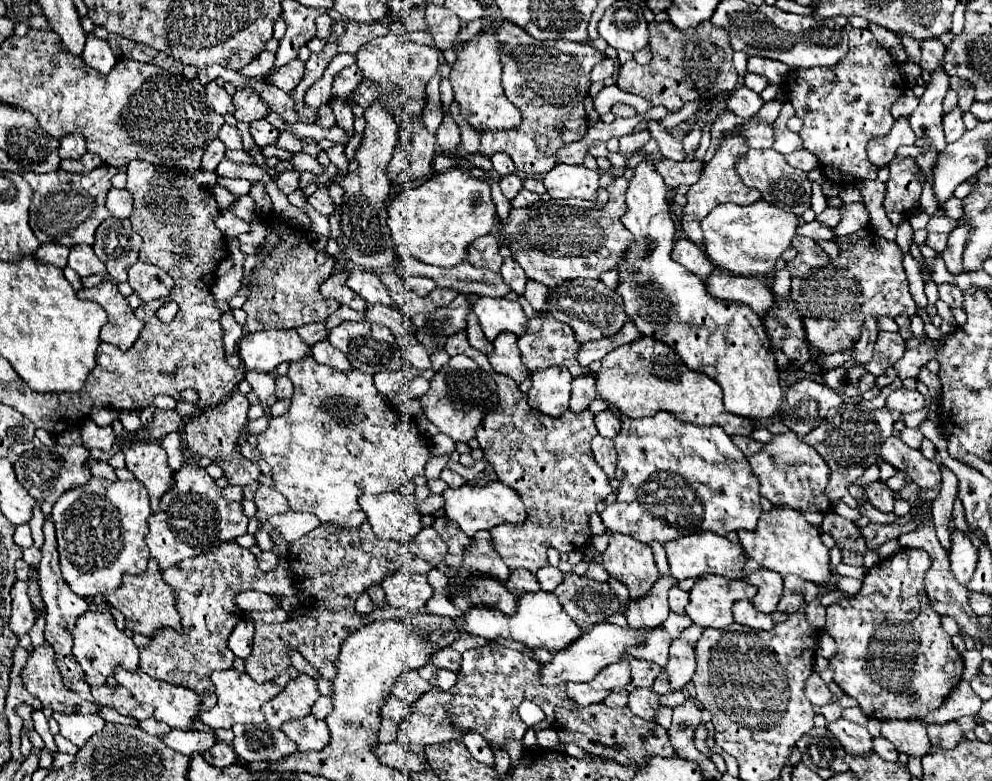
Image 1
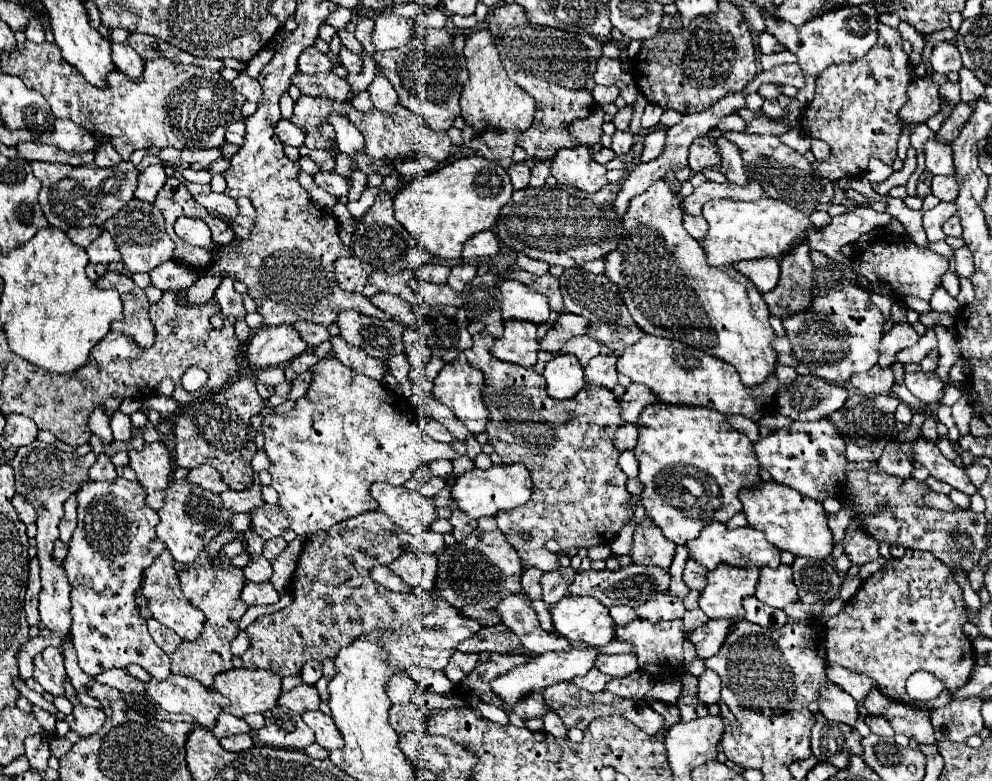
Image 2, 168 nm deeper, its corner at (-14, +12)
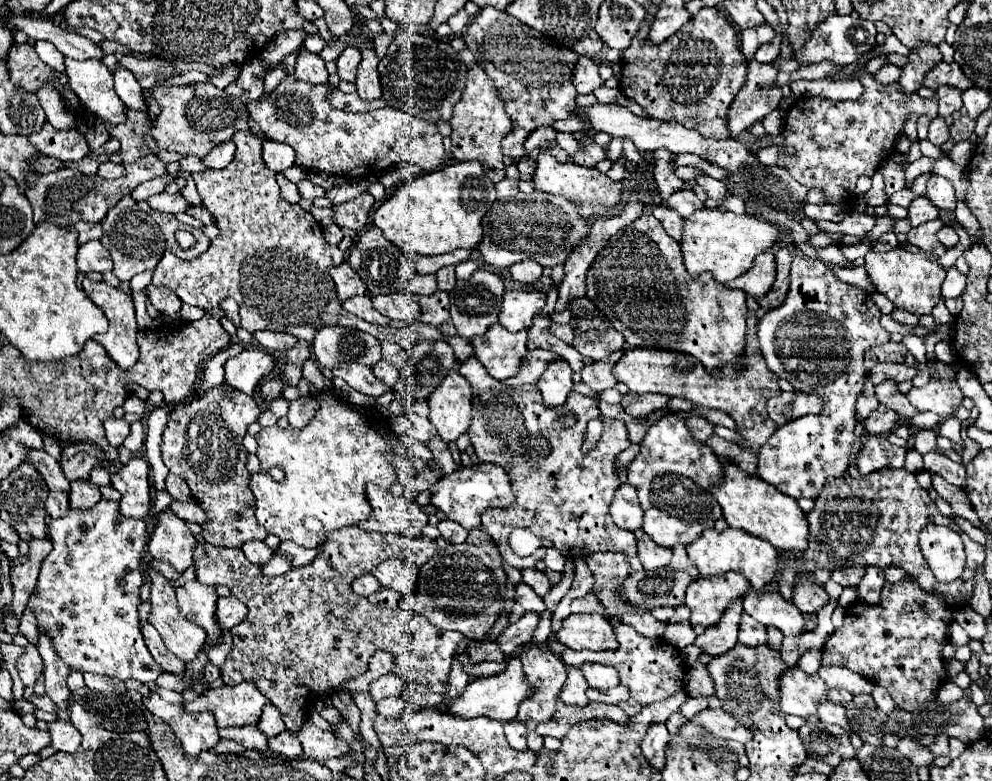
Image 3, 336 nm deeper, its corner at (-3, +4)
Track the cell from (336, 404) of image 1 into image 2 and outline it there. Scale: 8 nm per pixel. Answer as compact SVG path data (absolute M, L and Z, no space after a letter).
M322 358L310 366L310 372L312 380L308 382L308 392L296 400L296 406L286 414L266 414L262 424L266 436L264 452L272 462L268 468L272 474L272 486L280 496L280 508L288 512L290 528L298 536L306 538L316 532L326 532L342 520L378 510L378 502L370 496L372 482L400 486L418 466L430 464L438 458L456 458L450 444L432 440L422 430L418 412L402 404L396 394L382 386L380 380L356 374L356 370L344 366L336 358Z

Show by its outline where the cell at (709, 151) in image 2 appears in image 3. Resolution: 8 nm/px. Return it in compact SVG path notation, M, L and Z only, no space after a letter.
M697 176L695 180L707 192L707 196L713 198L713 200L717 200L717 202L723 202L723 200L727 200L731 196L731 192L727 190L727 186L723 182L711 178L711 176Z

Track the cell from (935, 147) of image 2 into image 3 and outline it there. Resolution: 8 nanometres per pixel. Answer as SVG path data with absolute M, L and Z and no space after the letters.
M933 174L927 182L927 192L925 196L939 208L939 210L955 210L957 208L957 196L953 184L943 178Z

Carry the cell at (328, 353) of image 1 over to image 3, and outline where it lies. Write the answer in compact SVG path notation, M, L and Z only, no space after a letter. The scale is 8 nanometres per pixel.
M337 364L333 368L333 376L335 378L343 378L353 390L363 392L367 396L379 398L385 392L389 392L389 386L385 386L381 380L377 380L373 376L373 370L365 364Z

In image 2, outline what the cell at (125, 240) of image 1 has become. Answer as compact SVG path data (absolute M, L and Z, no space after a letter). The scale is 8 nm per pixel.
M132 198L132 202L128 202L124 208L120 208L120 212L116 216L112 216L112 218L108 218L108 222L104 222L104 230L110 232L112 240L116 242L118 250L122 252L124 266L132 274L134 272L150 272L160 262L172 258L174 242L166 234L164 216L150 202L140 202L140 200Z

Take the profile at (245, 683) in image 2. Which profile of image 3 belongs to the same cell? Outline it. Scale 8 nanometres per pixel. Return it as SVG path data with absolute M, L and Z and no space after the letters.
M241 682L237 686L219 686L201 694L197 700L187 702L183 708L189 714L213 712L219 728L257 724L263 706L269 702L253 682Z

